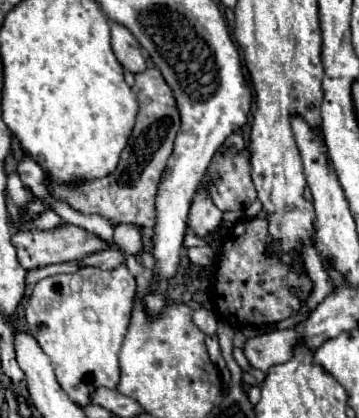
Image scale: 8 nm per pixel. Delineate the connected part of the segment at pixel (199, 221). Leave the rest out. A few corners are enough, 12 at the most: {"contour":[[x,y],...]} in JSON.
{"contour":[[200,187],[190,207],[188,225],[198,237],[212,233],[222,211]]}

